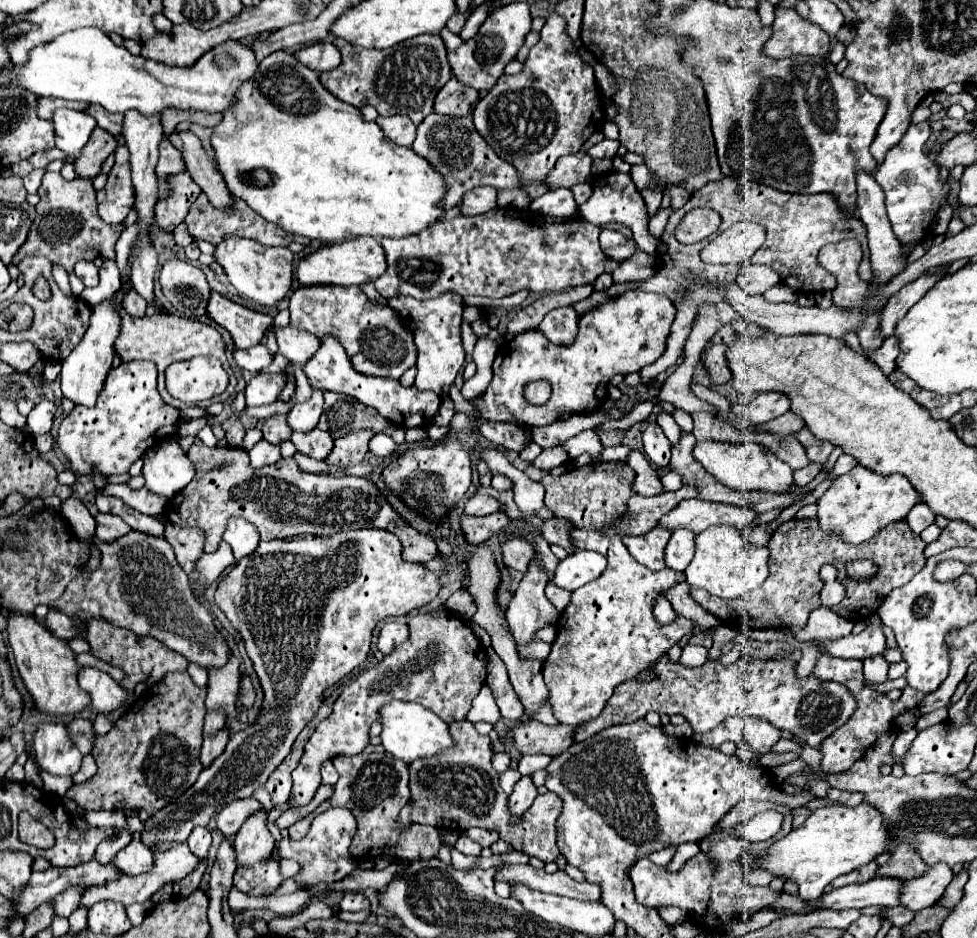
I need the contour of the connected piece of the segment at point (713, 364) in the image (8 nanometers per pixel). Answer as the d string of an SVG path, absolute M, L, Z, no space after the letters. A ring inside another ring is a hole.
M715 343L707 349L707 371L713 383L727 383L731 381L731 369L727 365L725 351L729 349L727 343Z

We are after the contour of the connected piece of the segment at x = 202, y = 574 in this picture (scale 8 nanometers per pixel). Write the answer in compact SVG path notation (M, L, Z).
M225 541L219 545L219 549L215 553L203 555L197 563L197 571L193 575L189 575L189 583L191 583L191 589L195 591L195 595L199 595L203 589L207 589L233 563L235 563L233 549Z

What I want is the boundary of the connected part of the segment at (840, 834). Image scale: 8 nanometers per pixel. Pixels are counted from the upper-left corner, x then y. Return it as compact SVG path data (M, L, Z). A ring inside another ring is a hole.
M831 805L815 809L803 827L793 829L787 837L773 843L773 847L761 855L759 867L769 869L773 875L783 875L789 881L795 881L803 901L815 903L819 897L823 897L825 885L829 885L835 877L875 861L877 855L889 853L895 843L895 837L885 827L883 815L873 805Z

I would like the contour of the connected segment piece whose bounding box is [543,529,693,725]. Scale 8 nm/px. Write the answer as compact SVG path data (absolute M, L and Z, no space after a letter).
M573 529L571 539L577 549L603 553L609 565L599 579L573 591L571 603L557 621L559 633L553 641L549 659L543 665L543 677L549 689L553 715L559 723L583 725L599 717L619 683L635 677L667 653L671 645L679 643L681 637L693 631L693 623L677 617L671 625L659 625L653 617L655 595L663 593L677 581L683 581L683 573L671 573L671 569L651 571L639 565L621 543L619 535L603 537L599 533Z

